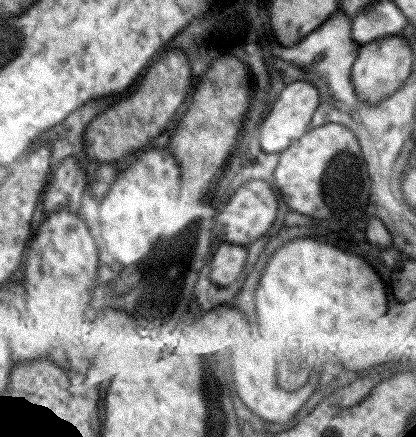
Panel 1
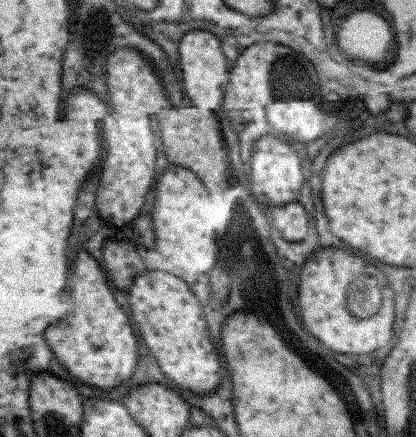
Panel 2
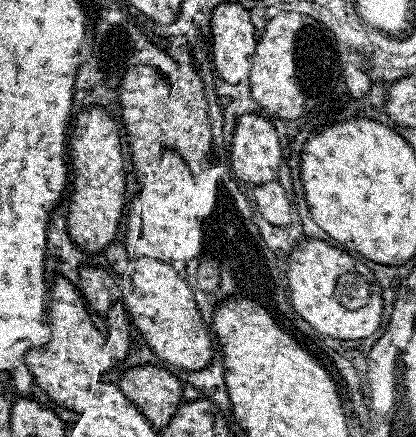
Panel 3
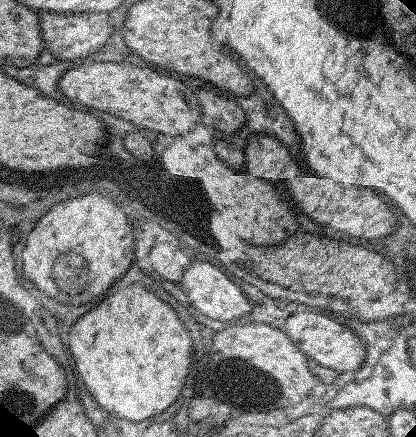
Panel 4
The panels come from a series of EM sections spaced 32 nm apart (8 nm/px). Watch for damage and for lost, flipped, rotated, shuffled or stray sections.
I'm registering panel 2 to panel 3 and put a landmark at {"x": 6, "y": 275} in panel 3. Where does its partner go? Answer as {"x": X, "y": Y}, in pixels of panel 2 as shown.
{"x": 30, "y": 254}

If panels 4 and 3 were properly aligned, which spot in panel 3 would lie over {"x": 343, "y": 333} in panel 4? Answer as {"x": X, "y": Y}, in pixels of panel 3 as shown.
{"x": 218, "y": 35}

